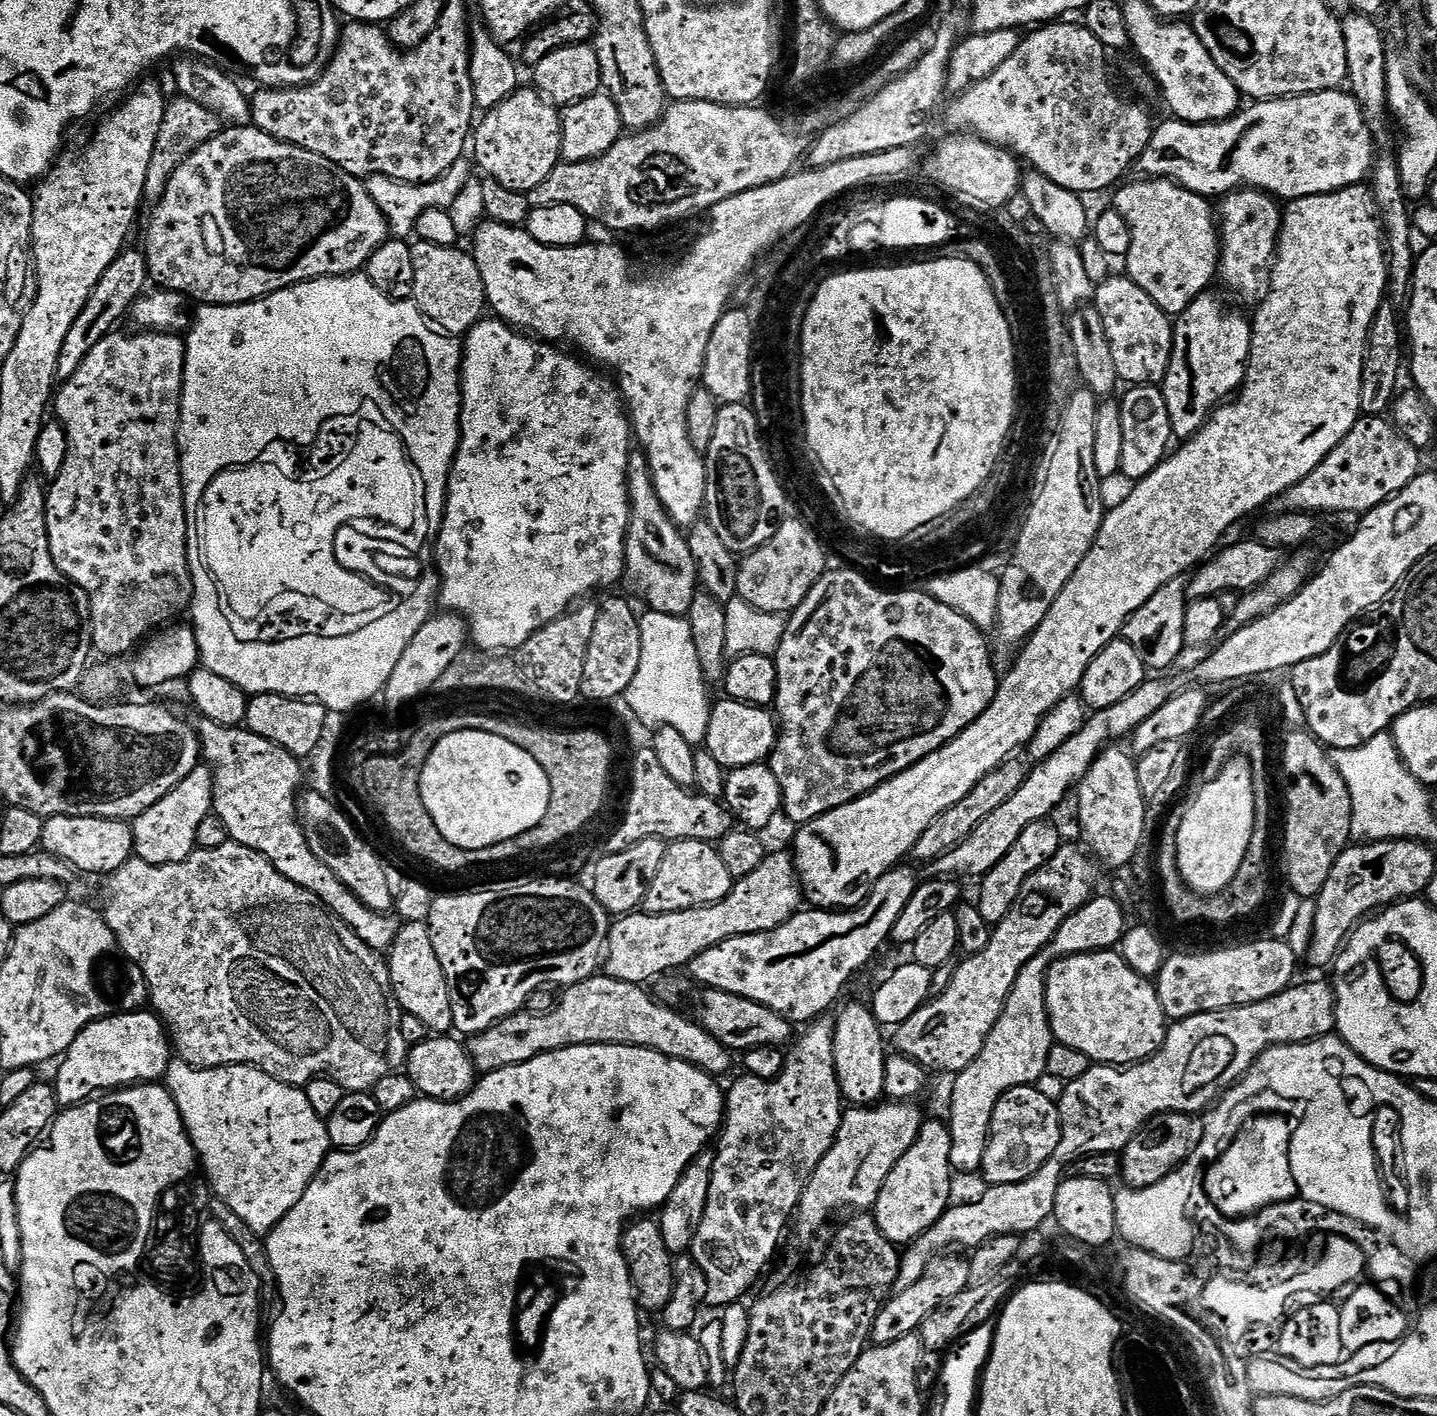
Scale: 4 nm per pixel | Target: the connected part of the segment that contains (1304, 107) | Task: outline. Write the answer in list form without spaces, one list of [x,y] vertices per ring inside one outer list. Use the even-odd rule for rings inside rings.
[[[1351,91],[1283,96],[1281,100],[1261,100],[1249,105],[1228,120],[1211,124],[1191,124],[1175,118],[1168,118],[1165,124],[1157,123],[1146,150],[1142,150],[1138,168],[1145,177],[1172,180],[1205,198],[1220,198],[1241,188],[1259,188],[1280,202],[1337,192],[1369,179],[1377,153],[1376,141]]]

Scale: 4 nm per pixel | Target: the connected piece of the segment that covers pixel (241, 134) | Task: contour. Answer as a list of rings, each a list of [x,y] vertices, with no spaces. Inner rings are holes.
[[[251,126],[225,127],[217,136],[198,146],[170,174],[163,194],[151,208],[152,213],[148,216],[148,229],[144,232],[142,245],[151,283],[165,292],[180,292],[197,305],[248,304],[252,300],[261,300],[263,296],[269,296],[278,290],[307,280],[317,280],[323,276],[351,276],[359,273],[367,265],[370,254],[390,236],[383,212],[372,200],[361,177],[346,174],[346,170],[322,158],[322,154],[314,154],[310,150],[302,150],[293,144],[275,140],[270,134]]]

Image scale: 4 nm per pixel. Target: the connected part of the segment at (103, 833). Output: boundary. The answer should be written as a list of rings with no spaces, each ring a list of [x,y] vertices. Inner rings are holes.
[[[50,816],[43,821],[39,847],[45,852],[54,854],[66,861],[77,873],[89,872],[92,876],[107,878],[116,872],[128,860],[133,859],[132,826],[129,821],[114,818],[98,818],[97,816]]]

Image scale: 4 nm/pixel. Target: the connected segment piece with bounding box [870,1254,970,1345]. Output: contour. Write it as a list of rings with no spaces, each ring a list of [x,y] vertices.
[[[941,1255],[939,1258],[932,1259],[928,1264],[928,1269],[922,1274],[918,1282],[906,1289],[897,1291],[880,1308],[876,1320],[872,1323],[872,1334],[870,1337],[873,1345],[889,1344],[898,1342],[898,1338],[919,1333],[922,1322],[934,1314],[943,1304],[949,1304],[954,1298],[954,1294],[962,1294],[962,1290],[969,1287],[970,1270],[968,1260],[959,1260],[956,1256]]]

